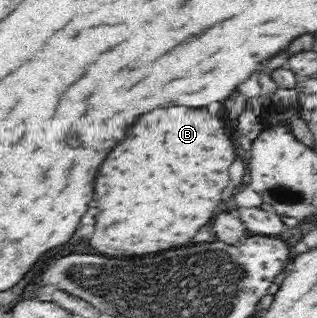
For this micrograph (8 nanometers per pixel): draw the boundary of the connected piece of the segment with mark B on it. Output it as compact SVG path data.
M169 106L165 110L145 112L129 130L129 138L119 142L109 158L97 172L95 200L99 202L97 230L91 244L101 254L149 254L175 248L189 242L199 226L207 224L221 202L221 192L229 186L229 166L237 160L233 140L219 114L211 114L207 108L193 106Z

